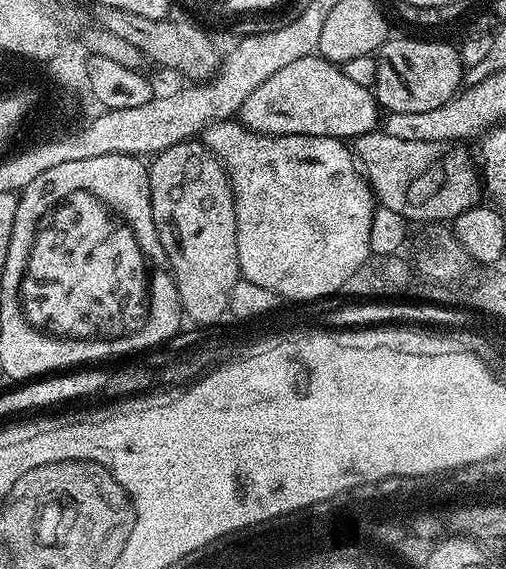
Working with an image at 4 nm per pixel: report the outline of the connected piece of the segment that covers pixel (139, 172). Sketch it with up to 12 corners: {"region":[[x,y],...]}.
{"region":[[132,154],[67,160],[53,186],[85,186],[127,215],[156,251],[149,172]]}

